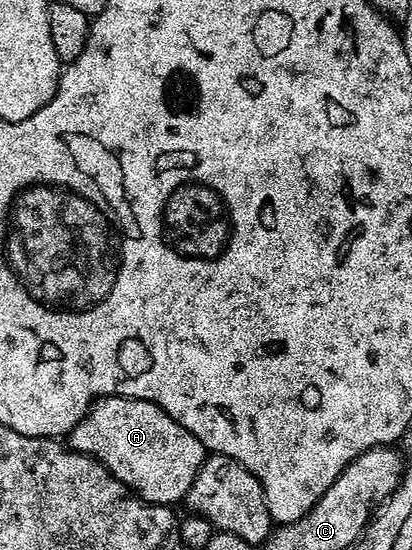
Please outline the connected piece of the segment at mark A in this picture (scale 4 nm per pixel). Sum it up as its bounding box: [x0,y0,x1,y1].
[69,396,209,506]

